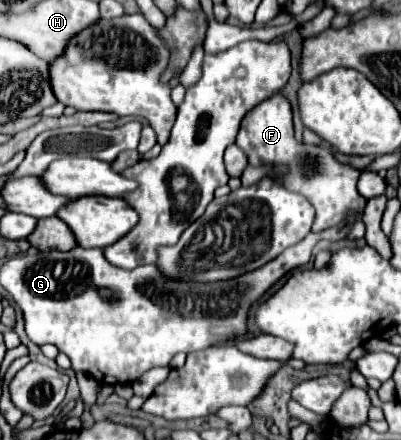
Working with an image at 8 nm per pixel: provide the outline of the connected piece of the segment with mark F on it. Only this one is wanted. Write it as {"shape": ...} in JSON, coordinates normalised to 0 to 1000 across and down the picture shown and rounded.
{"shape":[[[698,205],[683,209],[673,223],[653,227],[608,264],[589,327],[613,345],[618,368],[628,377],[648,377],[648,373],[718,373],[723,377],[723,395],[698,409],[713,418],[713,427],[758,441],[788,473],[788,505],[783,505],[778,527],[803,527],[813,518],[848,509],[873,473],[903,477],[913,468],[913,450],[898,445],[898,436],[888,432],[898,386],[848,373],[828,355],[828,341],[818,327],[758,332],[738,323],[733,282],[728,282],[728,241],[723,241],[723,227]]]}

